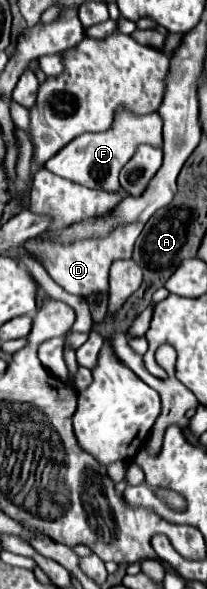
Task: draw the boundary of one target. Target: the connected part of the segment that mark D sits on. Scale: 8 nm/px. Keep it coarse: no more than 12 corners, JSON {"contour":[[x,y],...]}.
{"contour":[[143,225],[103,239],[47,245],[43,265],[67,293],[107,291]]}

